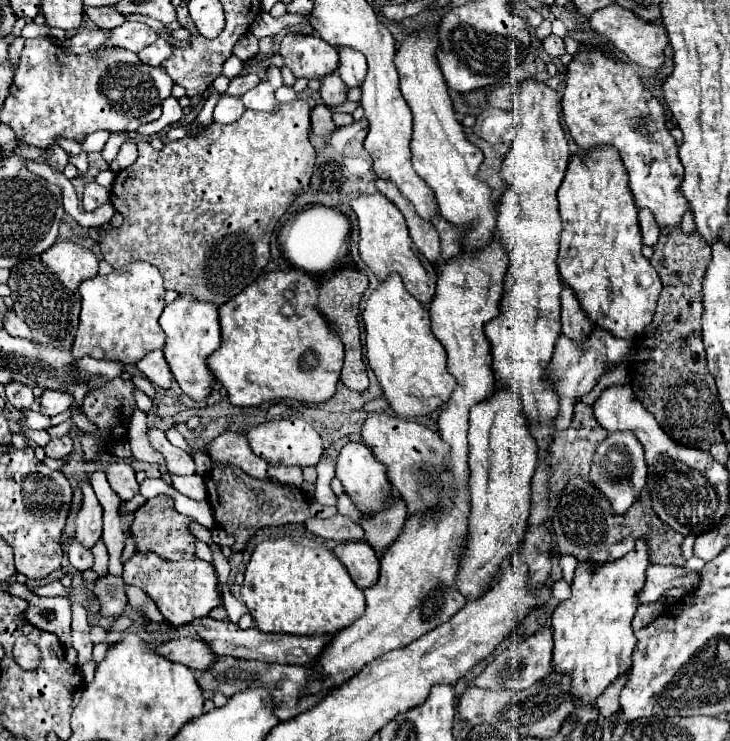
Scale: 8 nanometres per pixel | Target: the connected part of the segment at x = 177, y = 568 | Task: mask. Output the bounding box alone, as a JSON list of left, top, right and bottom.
[123,552,223,626]

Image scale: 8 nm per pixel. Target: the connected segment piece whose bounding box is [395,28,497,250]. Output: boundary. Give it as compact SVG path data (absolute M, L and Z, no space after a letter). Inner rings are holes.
M425 28L419 34L409 36L395 54L401 92L413 112L413 166L417 176L421 176L435 192L439 212L445 216L445 220L459 226L469 226L463 236L463 246L477 250L483 248L495 232L497 206L491 200L491 188L477 180L483 152L467 140L463 126L455 118L451 98L447 94L447 84L435 58L435 48L437 32L435 28Z

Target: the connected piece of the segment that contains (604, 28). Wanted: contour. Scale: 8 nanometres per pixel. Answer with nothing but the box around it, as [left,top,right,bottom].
[589,4,666,70]

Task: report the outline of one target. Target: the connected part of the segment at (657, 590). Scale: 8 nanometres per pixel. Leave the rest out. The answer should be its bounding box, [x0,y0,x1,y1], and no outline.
[637,566,699,604]

